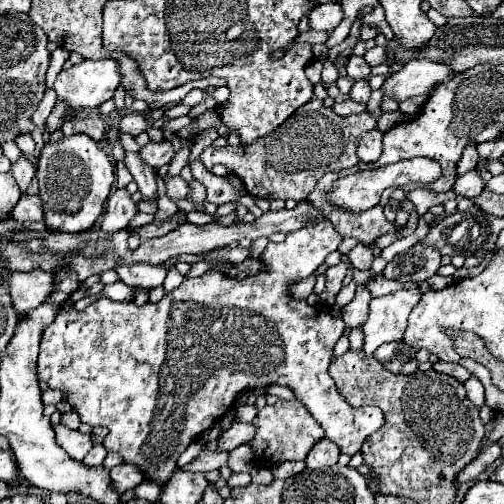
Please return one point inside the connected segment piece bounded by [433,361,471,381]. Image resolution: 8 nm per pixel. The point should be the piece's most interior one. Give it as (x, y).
(454, 369)

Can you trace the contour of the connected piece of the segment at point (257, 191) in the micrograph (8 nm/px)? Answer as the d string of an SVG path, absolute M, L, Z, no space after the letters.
M313 97L309 103L299 107L299 111L295 111L295 115L291 115L279 131L267 135L267 139L259 139L259 143L253 143L251 147L207 147L201 153L201 161L207 169L217 163L227 165L231 173L243 179L247 193L253 197L305 201L325 173L341 171L359 163L357 147L363 135L375 125L377 119L367 111L351 117L339 117L333 109L325 109L321 99Z

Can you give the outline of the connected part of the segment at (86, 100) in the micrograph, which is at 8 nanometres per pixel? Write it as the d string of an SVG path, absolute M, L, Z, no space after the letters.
M115 59L83 61L55 79L55 93L73 109L99 107L111 99L121 83L121 69Z

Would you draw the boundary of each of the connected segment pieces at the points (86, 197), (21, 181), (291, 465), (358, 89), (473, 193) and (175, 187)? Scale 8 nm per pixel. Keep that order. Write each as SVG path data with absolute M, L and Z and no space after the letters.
M75 133L43 145L37 161L37 179L47 227L59 231L87 231L103 213L103 203L111 191L115 175L101 145L95 139L87 139L85 133Z
M21 157L17 163L13 163L11 173L13 173L13 177L15 177L15 181L17 181L17 185L19 185L21 193L25 195L25 193L27 193L27 189L29 189L31 179L35 177L35 167L31 165L31 161L29 161L29 159Z
M285 461L285 463L277 463L275 467L271 467L271 473L275 479L287 479L287 477L301 473L303 469L305 469L305 461Z
M357 81L357 83L351 87L351 93L349 93L349 99L351 99L351 101L367 103L367 99L369 99L369 97L371 97L369 81Z
M475 169L469 171L469 173L465 173L465 175L461 175L461 177L457 177L457 181L453 185L455 195L471 197L471 199L479 197L483 189L485 189L485 181L479 177L479 173Z
M165 175L165 183L167 183L167 195L173 199L173 201L183 201L183 199L189 199L189 185L181 179L181 177L167 177Z

